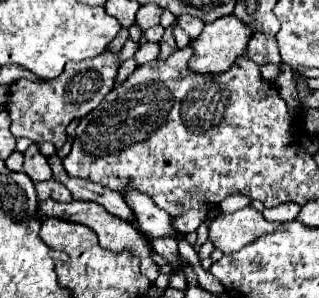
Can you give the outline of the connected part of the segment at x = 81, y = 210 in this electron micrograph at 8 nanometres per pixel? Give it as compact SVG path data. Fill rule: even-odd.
M47 198L47 200L43 200L43 202L39 200L39 204L37 204L37 216L39 216L39 218L49 216L49 218L59 218L59 220L83 224L83 226L87 226L87 228L91 228L91 230L97 232L99 244L101 244L103 248L109 248L109 250L115 250L115 252L123 252L123 250L129 248L129 250L141 260L141 272L143 272L151 282L155 282L155 278L159 276L157 264L149 258L151 248L149 248L147 238L141 236L141 232L139 232L131 222L125 222L125 220L121 220L121 218L109 214L109 212L107 212L103 206L99 206L97 202L75 202L75 200L73 200L73 202L69 202L69 204L63 204L63 202L55 202L55 200Z

